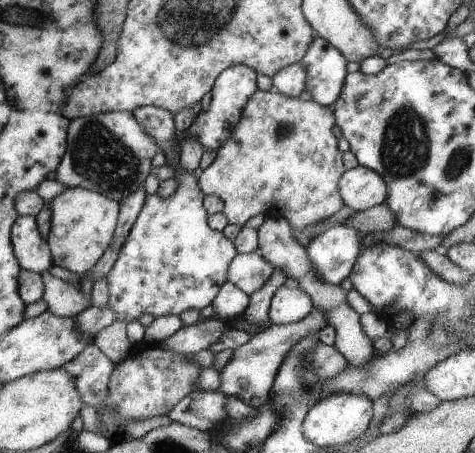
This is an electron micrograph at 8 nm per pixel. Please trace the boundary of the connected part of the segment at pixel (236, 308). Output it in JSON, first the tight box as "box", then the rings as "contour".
{"box":[211,281,249,321],"contour":[[[225,281],[217,295],[211,301],[211,311],[213,311],[213,318],[219,321],[226,321],[227,319],[235,319],[235,317],[242,316],[249,304],[249,296],[243,294],[233,283]]]}

